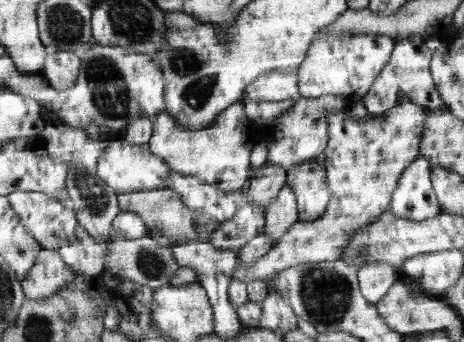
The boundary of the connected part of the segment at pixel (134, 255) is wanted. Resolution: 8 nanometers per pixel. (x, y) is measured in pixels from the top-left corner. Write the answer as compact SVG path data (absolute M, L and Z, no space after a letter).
M146 235L138 239L111 239L106 242L106 271L116 273L125 280L131 280L154 289L169 284L181 269L174 251L164 243Z

